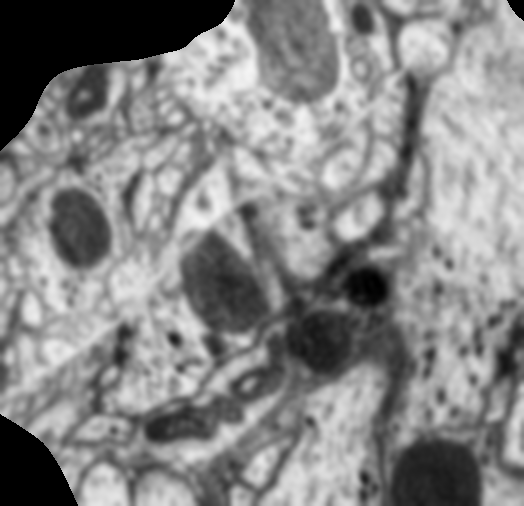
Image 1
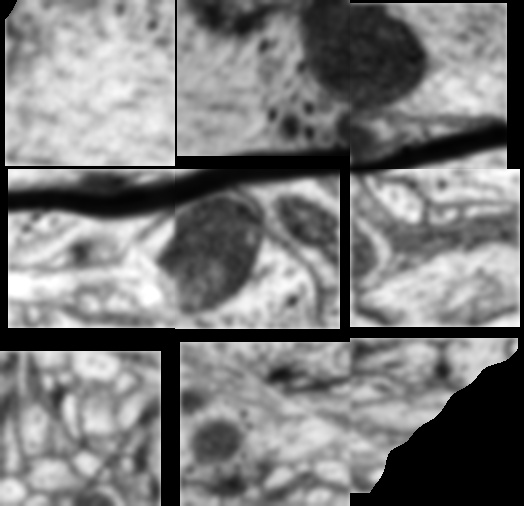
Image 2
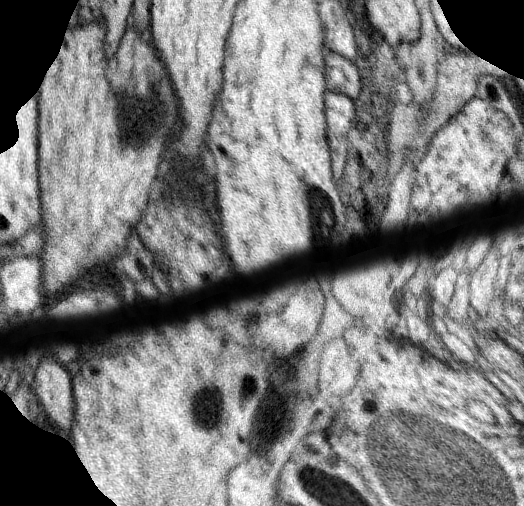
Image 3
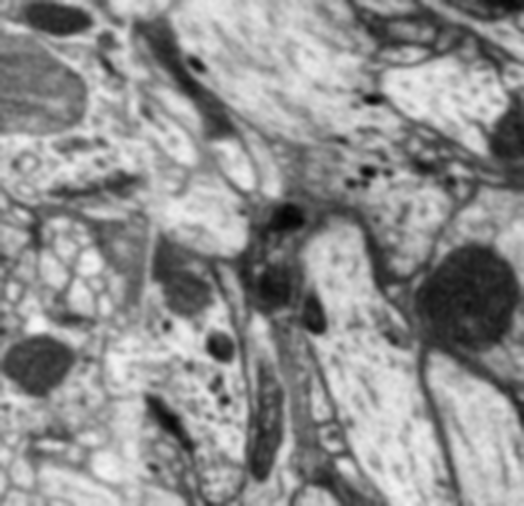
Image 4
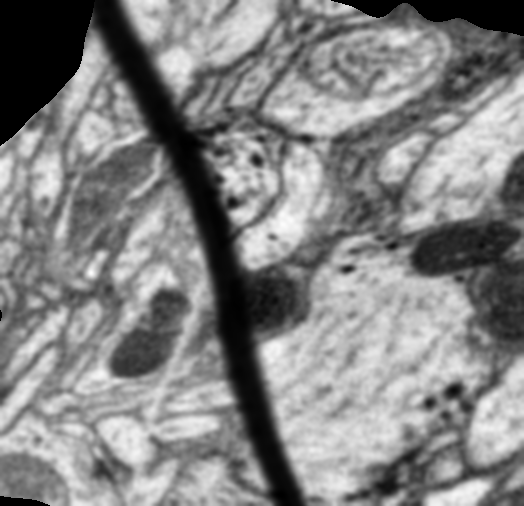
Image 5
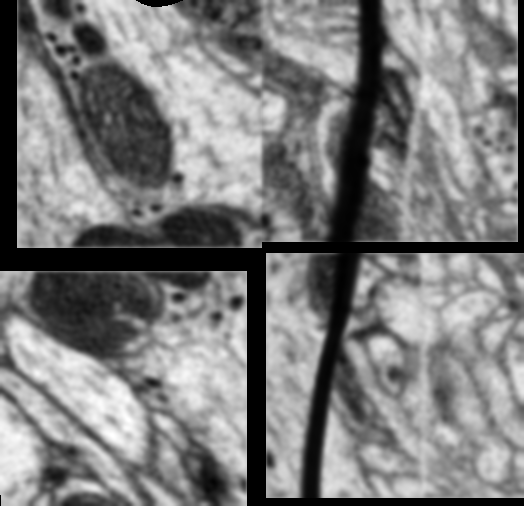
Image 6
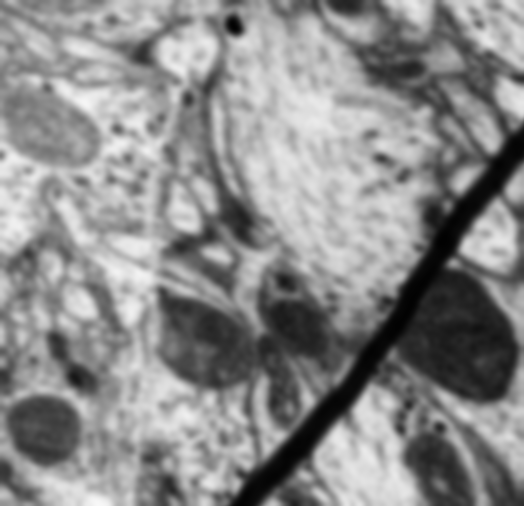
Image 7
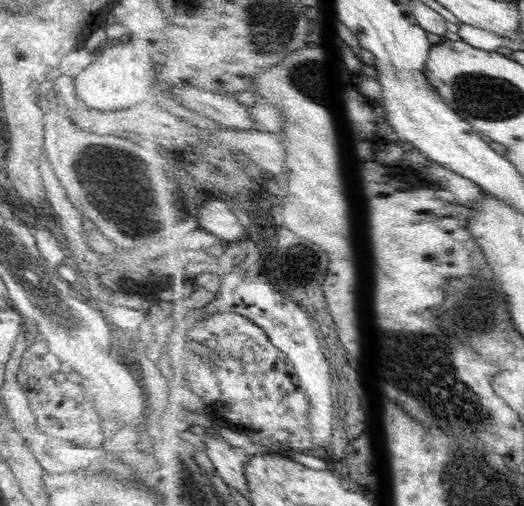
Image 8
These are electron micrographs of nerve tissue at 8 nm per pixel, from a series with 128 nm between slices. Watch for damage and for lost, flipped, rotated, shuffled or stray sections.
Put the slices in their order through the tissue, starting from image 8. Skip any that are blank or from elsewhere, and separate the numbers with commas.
8, 5, 6, 2, 7, 1, 4, 3

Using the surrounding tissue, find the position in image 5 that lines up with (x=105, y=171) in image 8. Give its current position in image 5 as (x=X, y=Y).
(x=135, y=356)

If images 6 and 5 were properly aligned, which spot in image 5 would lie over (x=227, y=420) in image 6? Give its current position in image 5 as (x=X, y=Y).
(x=380, y=416)

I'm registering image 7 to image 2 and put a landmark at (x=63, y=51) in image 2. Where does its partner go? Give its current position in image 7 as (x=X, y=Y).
(x=313, y=100)

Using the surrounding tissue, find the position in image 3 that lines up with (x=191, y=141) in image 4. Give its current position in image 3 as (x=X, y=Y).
(x=327, y=340)

